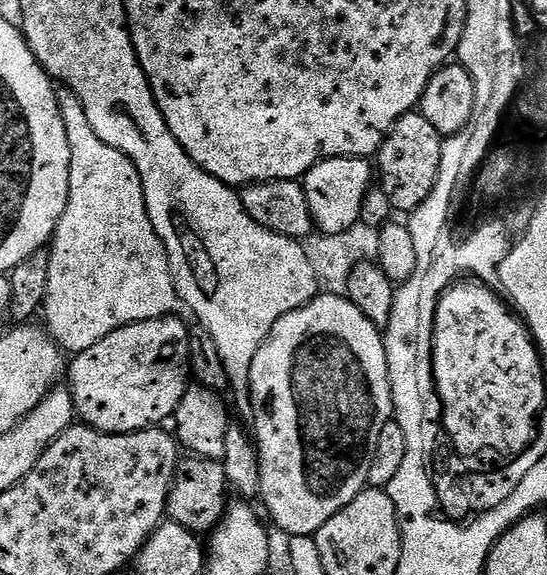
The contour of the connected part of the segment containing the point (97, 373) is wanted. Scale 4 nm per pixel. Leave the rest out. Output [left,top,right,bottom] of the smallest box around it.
[66,317,190,435]

